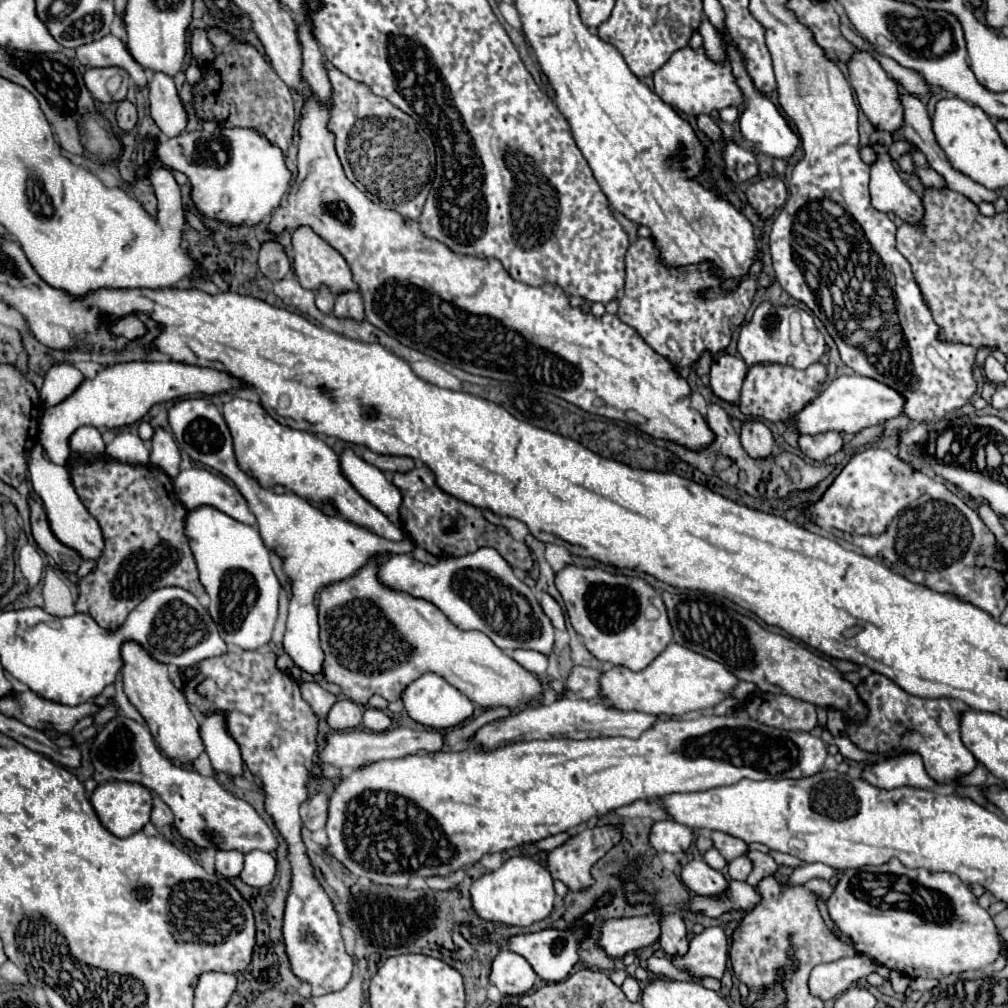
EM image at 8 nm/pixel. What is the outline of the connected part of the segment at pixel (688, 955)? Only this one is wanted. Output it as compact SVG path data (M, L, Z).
M706 927L700 935L690 939L684 955L672 955L670 961L696 981L706 977L720 979L728 961L728 937L722 927Z

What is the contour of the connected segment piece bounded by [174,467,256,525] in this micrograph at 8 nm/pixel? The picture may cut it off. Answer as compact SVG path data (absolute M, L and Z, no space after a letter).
M192 467L188 471L180 471L174 479L174 491L186 509L212 505L240 523L256 525L256 517L250 513L240 491L208 469Z

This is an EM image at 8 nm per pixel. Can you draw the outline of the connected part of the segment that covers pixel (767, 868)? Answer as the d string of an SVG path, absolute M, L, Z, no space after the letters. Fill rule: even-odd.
M750 851L748 855L750 855L752 863L754 863L754 869L752 869L752 873L748 875L748 879L746 879L748 885L756 887L758 881L762 881L764 877L776 873L778 865L776 865L776 861L774 861L770 855L764 855L764 853L760 853L760 851Z

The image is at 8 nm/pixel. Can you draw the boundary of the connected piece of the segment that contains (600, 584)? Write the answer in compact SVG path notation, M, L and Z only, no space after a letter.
M566 565L556 573L554 581L572 627L596 659L642 671L672 643L672 627L664 601L644 579L608 573L600 567Z

